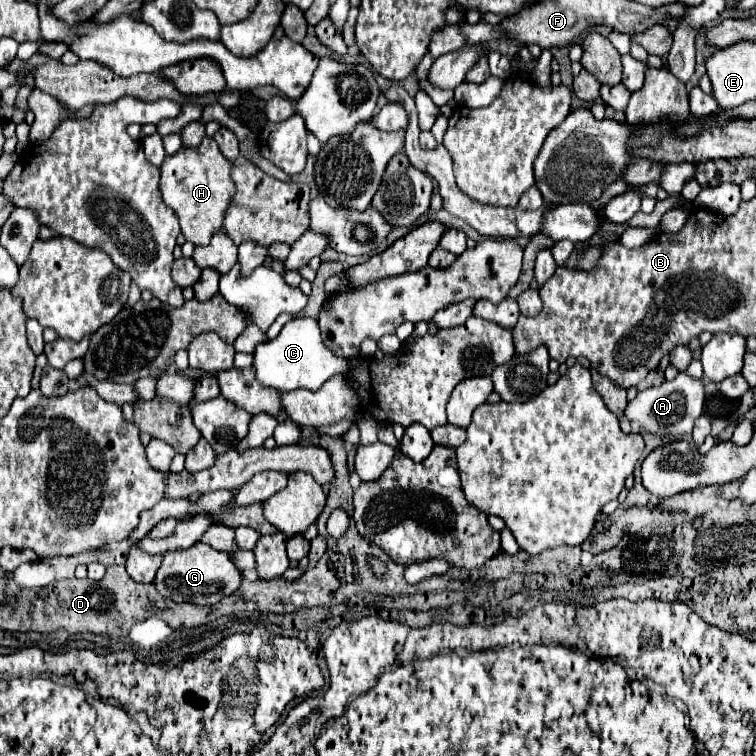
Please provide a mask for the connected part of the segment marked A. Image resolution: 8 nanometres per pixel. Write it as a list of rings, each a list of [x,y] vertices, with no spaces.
[[[679,372],[675,380],[665,380],[657,386],[649,386],[643,392],[637,394],[633,402],[629,402],[625,416],[631,420],[631,424],[645,428],[647,432],[673,432],[679,428],[679,434],[689,434],[693,430],[695,418],[703,414],[703,402],[705,402],[705,388],[701,378],[693,378],[687,372]]]

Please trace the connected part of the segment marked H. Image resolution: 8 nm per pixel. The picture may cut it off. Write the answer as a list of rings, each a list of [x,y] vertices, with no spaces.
[[[205,138],[197,148],[181,148],[177,154],[165,156],[161,164],[159,190],[163,202],[179,218],[181,234],[195,246],[209,244],[213,232],[221,230],[225,208],[233,196],[233,182],[229,178],[231,162],[221,156],[221,150],[213,138]]]

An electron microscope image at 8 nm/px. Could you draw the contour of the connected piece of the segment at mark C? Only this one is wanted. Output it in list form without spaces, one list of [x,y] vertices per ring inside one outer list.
[[[293,318],[283,326],[283,330],[275,340],[259,344],[253,356],[257,380],[281,392],[289,392],[295,388],[317,390],[325,380],[329,380],[329,376],[333,374],[345,376],[345,372],[349,372],[349,360],[339,358],[331,350],[327,350],[319,334],[319,324],[313,318]]]

